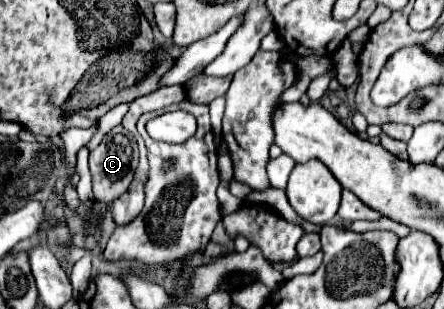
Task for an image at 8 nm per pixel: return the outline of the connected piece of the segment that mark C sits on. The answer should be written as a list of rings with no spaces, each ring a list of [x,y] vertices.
[[[121,125],[113,127],[105,135],[101,145],[95,151],[89,153],[89,171],[91,171],[91,177],[93,177],[95,201],[111,205],[117,197],[121,197],[129,189],[129,185],[133,181],[137,161],[139,161],[139,149],[137,149],[135,137],[127,129],[123,129]]]

